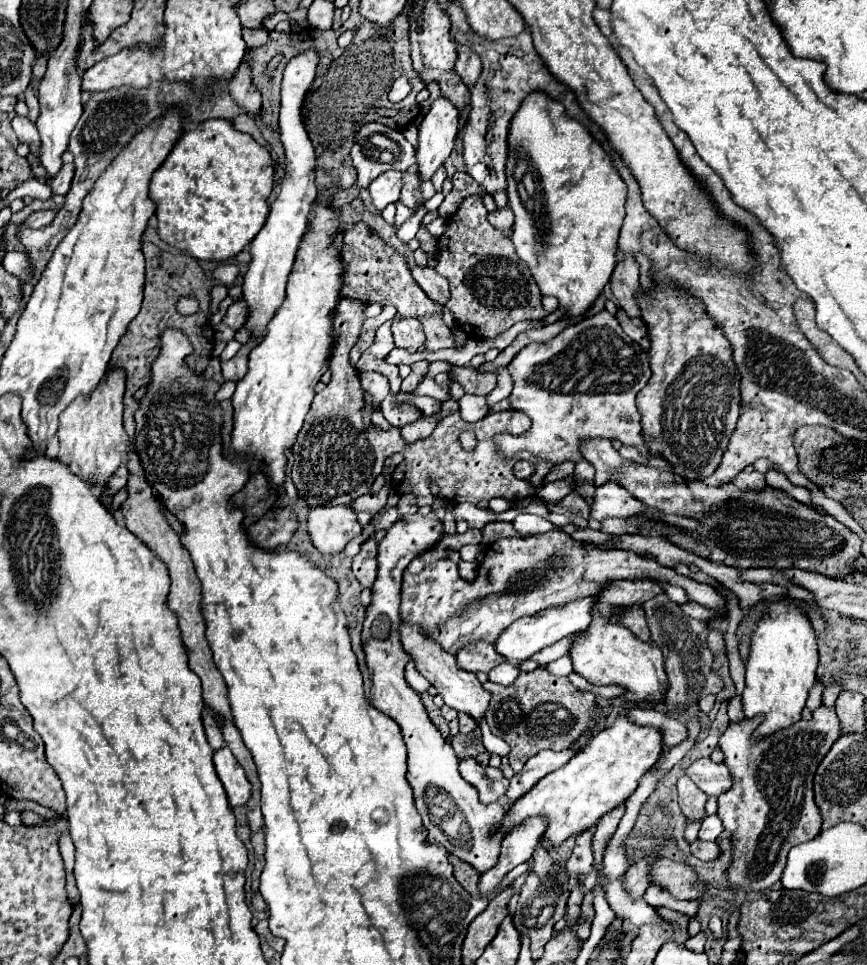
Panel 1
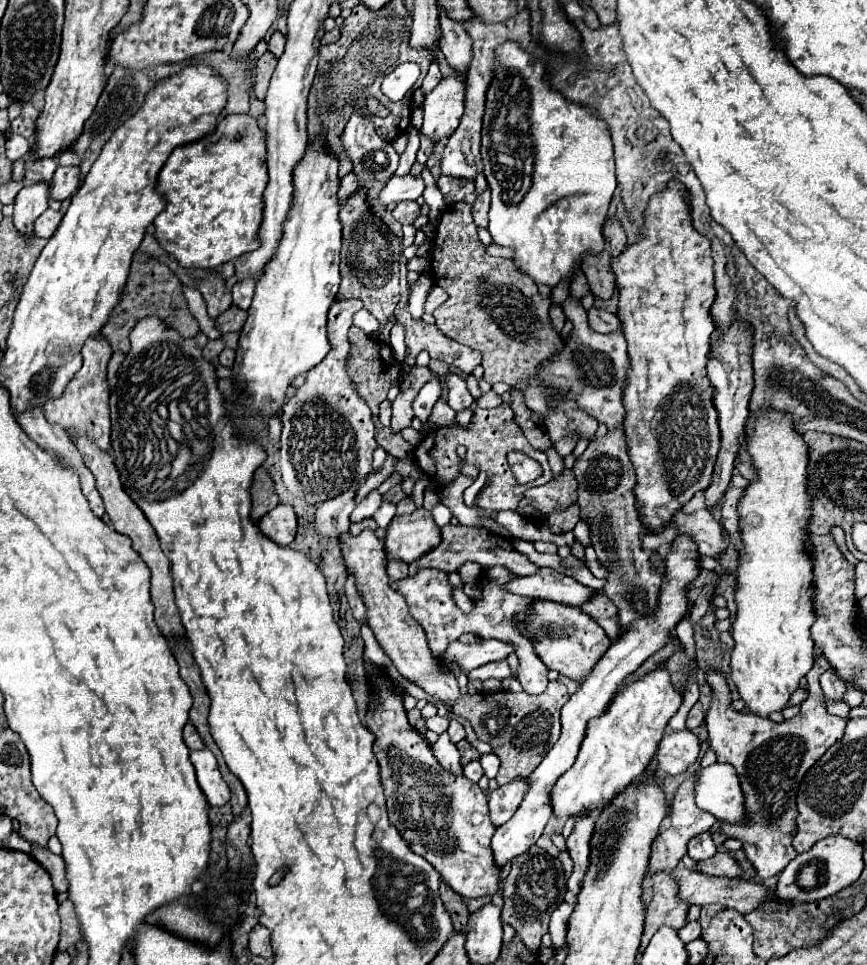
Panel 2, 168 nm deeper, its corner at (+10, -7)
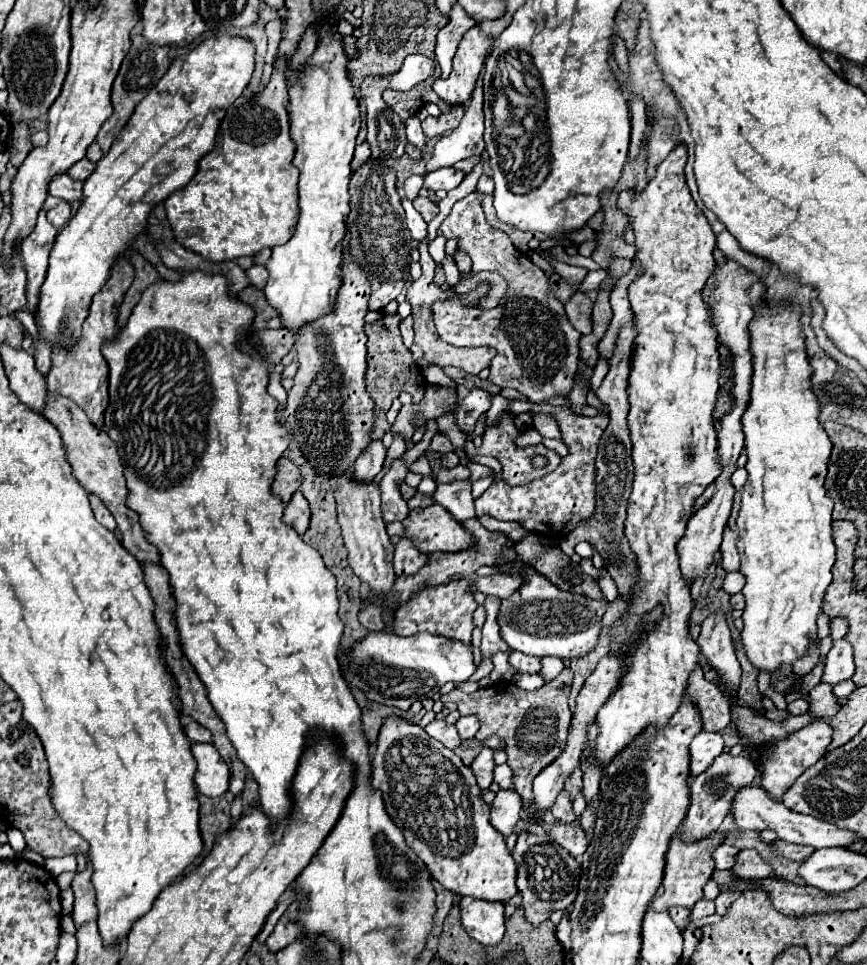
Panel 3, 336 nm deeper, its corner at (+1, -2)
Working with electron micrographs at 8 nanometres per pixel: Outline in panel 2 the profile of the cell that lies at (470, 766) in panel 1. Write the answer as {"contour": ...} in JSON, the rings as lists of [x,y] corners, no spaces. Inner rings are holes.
{"contour":[[[448,733],[440,735],[440,737],[438,737],[438,741],[432,745],[432,749],[434,749],[434,753],[436,753],[438,763],[440,763],[446,771],[450,771],[450,773],[452,773],[452,775],[456,775],[456,777],[460,777],[460,775],[462,775],[460,753],[458,753],[456,745],[454,745],[454,743],[450,743]]]}

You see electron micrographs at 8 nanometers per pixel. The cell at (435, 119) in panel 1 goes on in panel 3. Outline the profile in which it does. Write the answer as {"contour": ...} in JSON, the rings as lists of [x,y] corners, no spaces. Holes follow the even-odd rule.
{"contour":[[[475,24],[471,30],[465,32],[453,56],[453,70],[449,78],[447,80],[437,78],[433,82],[433,90],[441,100],[445,100],[451,106],[457,106],[457,104],[465,104],[471,98],[477,76],[483,68],[491,44],[493,38],[481,34],[479,24]]]}

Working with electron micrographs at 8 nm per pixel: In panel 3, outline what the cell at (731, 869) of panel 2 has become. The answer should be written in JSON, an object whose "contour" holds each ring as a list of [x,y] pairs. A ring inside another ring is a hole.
{"contour":[[[741,850],[737,856],[737,864],[731,870],[735,876],[743,880],[765,880],[775,878],[775,870],[767,864],[757,850]]]}

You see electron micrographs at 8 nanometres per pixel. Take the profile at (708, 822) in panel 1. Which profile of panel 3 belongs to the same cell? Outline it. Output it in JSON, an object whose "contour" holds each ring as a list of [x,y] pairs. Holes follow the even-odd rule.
{"contour":[[[723,844],[723,846],[717,846],[715,854],[713,854],[713,860],[715,860],[715,868],[717,870],[731,870],[735,866],[735,858],[737,858],[737,848],[735,846],[729,846],[729,844]]]}

